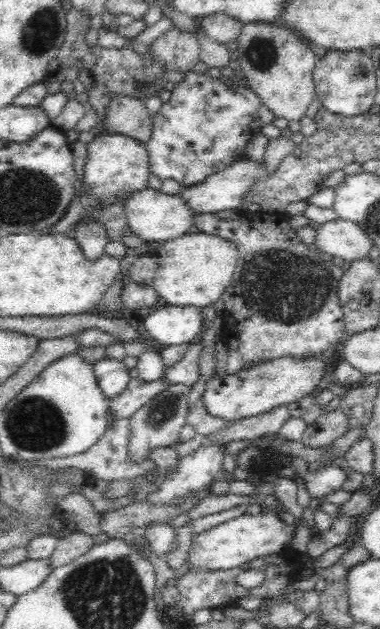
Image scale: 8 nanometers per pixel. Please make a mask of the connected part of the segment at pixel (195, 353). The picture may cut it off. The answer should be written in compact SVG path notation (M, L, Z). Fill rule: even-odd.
M201 340L193 341L183 354L183 358L163 372L162 379L172 381L174 385L187 386L193 389L193 384L199 379L199 355L203 351Z

